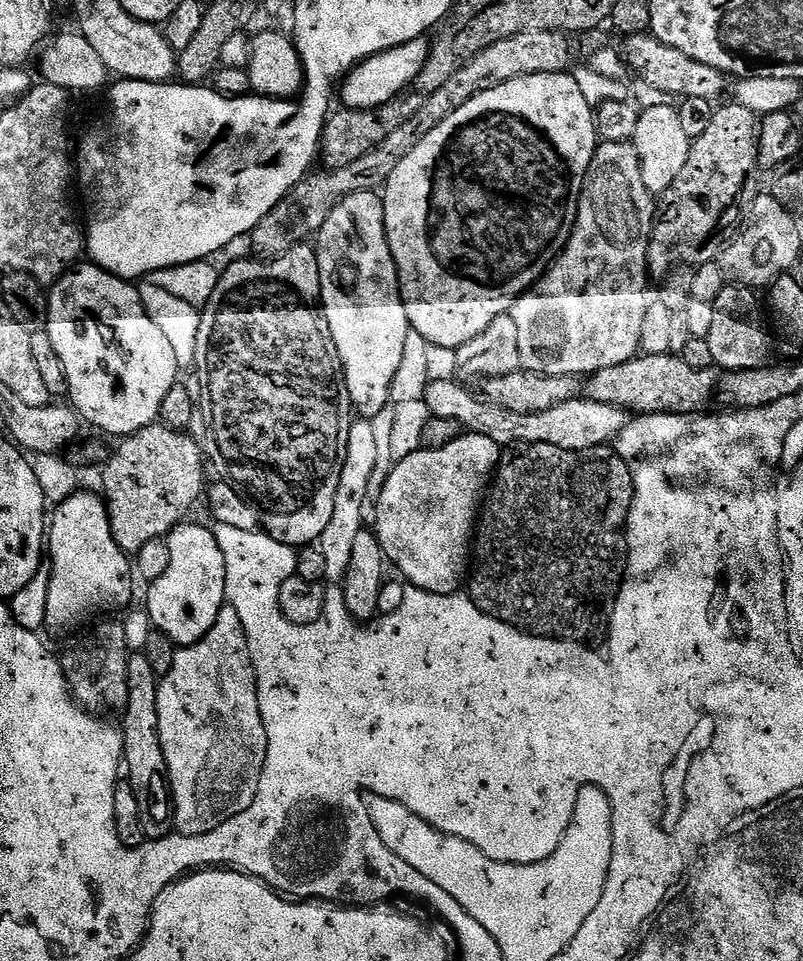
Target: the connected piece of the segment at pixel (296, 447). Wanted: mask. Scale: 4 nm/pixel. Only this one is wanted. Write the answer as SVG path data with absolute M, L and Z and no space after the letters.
M305 242L294 247L275 260L261 262L259 259L236 260L227 269L221 271L218 286L214 286L214 294L210 294L210 302L206 302L199 313L196 362L194 373L200 379L200 396L198 392L198 412L204 415L204 424L208 427L208 440L212 445L206 448L206 460L216 467L221 481L230 484L234 491L243 494L256 509L260 519L260 528L270 538L299 549L301 546L312 546L320 539L320 535L334 518L334 494L338 494L338 478L340 477L340 461L348 431L354 419L352 400L348 397L348 389L344 387L344 364L340 360L338 350L332 341L330 326L324 317L324 309L320 302L320 275L316 261L316 249Z

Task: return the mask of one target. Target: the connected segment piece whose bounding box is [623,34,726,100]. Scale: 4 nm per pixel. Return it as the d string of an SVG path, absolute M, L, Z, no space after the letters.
M629 36L623 41L624 56L633 68L635 75L663 93L665 97L689 96L692 100L712 100L724 92L725 73L714 70L702 62L694 62L694 58L686 58L682 50L674 50L660 43L655 36Z

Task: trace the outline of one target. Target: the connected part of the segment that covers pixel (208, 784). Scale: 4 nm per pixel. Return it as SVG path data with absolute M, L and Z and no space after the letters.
M225 606L214 618L214 626L210 626L206 638L185 648L177 647L170 674L159 677L157 700L158 733L168 767L175 831L181 836L210 834L210 830L218 830L218 826L230 822L230 818L242 814L254 802L268 753L250 646L238 610Z

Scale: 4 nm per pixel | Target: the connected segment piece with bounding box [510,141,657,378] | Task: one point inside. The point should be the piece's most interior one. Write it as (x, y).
(585, 313)

